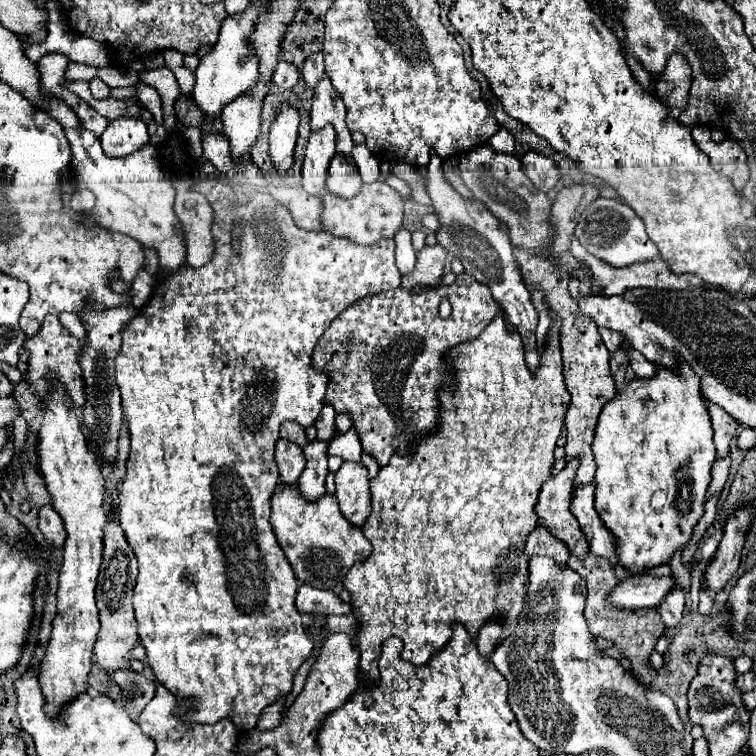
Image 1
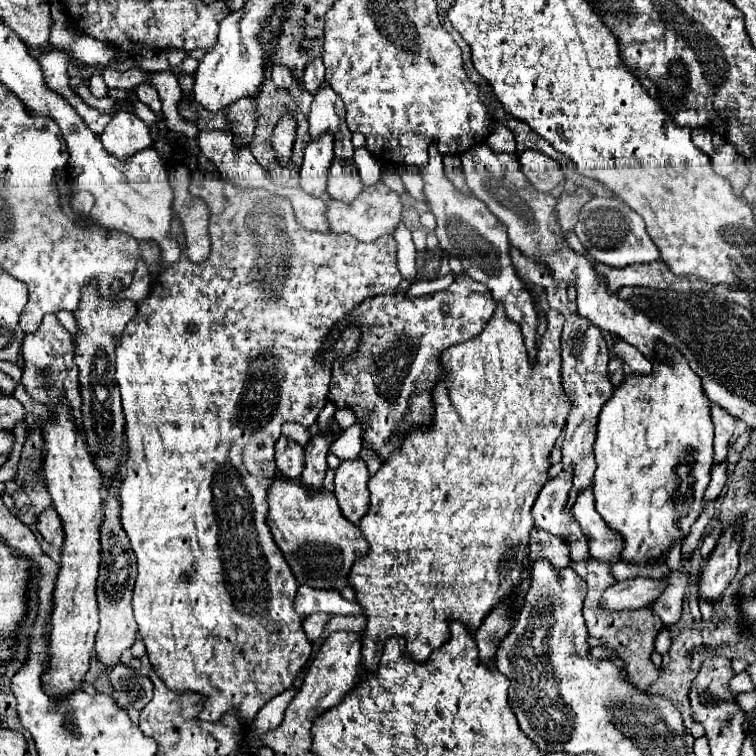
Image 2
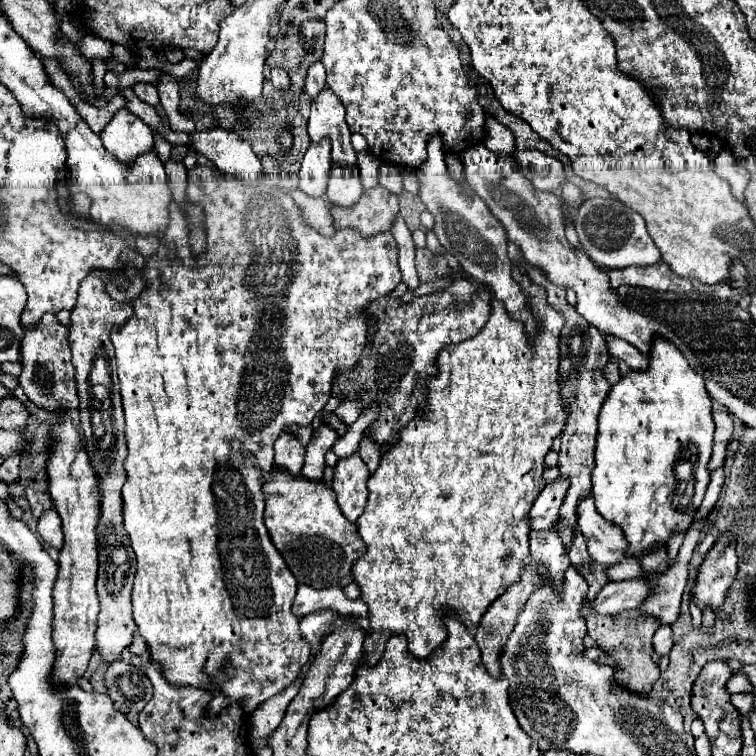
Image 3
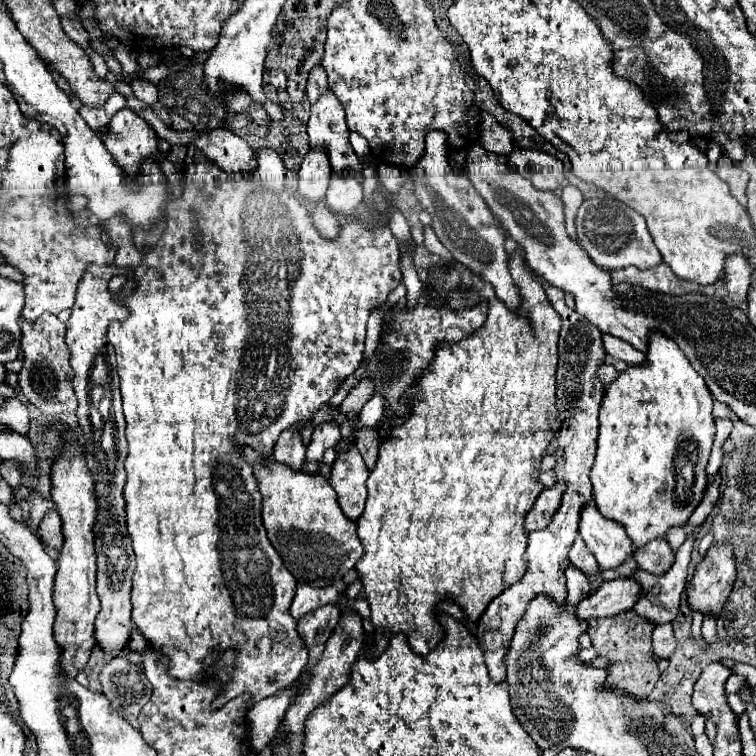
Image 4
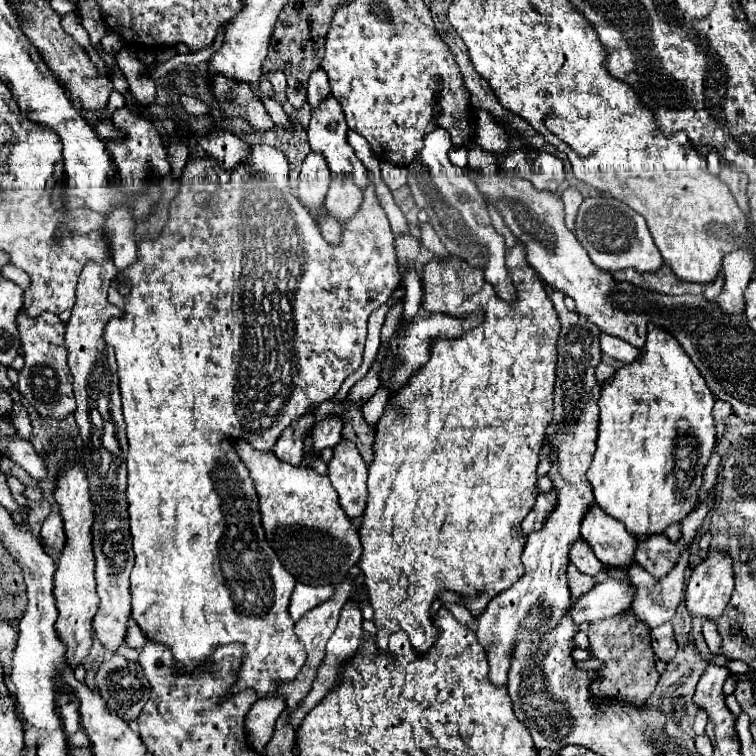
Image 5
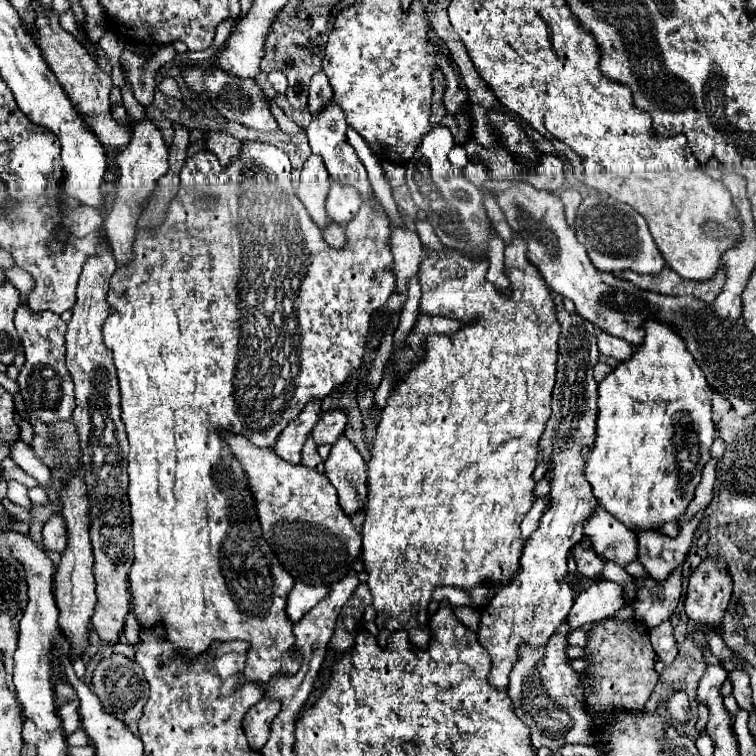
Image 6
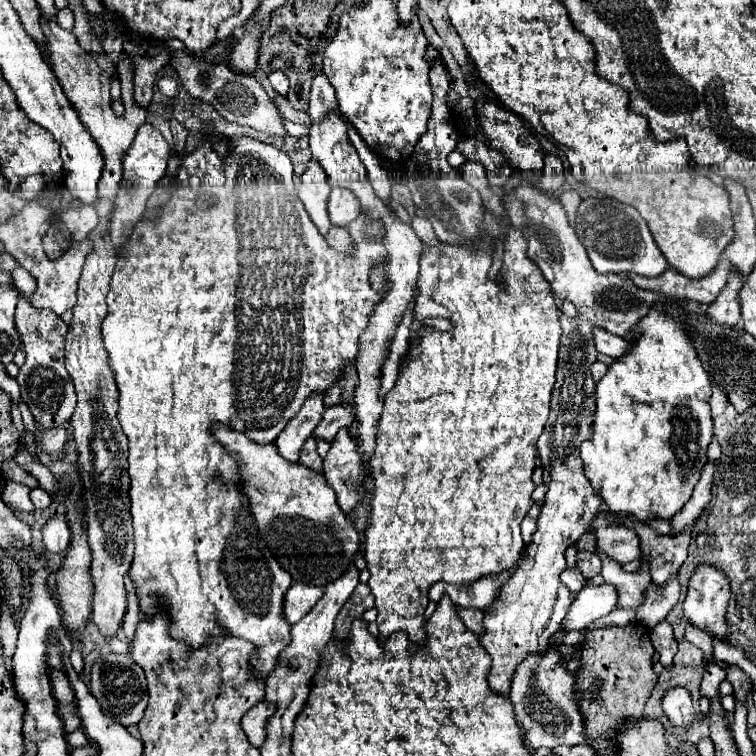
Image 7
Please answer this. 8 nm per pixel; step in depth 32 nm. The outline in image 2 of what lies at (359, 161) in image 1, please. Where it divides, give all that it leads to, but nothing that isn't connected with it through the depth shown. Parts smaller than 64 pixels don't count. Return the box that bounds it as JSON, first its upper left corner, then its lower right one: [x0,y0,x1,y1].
[354,148,382,186]

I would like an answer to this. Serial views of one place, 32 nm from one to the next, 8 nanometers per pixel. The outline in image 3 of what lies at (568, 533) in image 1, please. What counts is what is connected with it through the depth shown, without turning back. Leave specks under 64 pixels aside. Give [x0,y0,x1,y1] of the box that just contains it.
[528,478,568,530]

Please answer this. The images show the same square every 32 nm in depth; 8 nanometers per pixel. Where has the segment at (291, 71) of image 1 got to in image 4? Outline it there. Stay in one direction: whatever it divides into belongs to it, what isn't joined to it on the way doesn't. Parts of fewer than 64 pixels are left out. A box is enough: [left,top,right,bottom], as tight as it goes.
[268,70,286,92]

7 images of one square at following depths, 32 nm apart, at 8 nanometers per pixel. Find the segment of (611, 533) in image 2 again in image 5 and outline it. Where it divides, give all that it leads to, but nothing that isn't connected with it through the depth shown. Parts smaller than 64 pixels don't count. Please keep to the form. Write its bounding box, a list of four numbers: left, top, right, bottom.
[580,504,636,566]

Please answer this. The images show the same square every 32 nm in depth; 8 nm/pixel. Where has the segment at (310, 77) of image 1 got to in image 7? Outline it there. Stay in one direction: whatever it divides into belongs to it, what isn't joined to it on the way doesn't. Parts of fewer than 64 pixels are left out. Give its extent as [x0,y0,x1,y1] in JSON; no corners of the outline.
[308,74,338,122]

